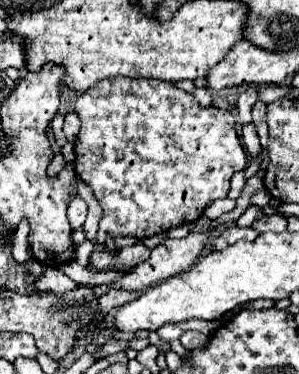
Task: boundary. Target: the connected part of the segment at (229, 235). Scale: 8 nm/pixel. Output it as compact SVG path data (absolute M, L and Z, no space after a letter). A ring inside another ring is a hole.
M231 226L227 230L223 230L215 240L213 240L213 248L215 250L223 250L239 240L255 240L259 234L253 228L239 228L239 226Z

